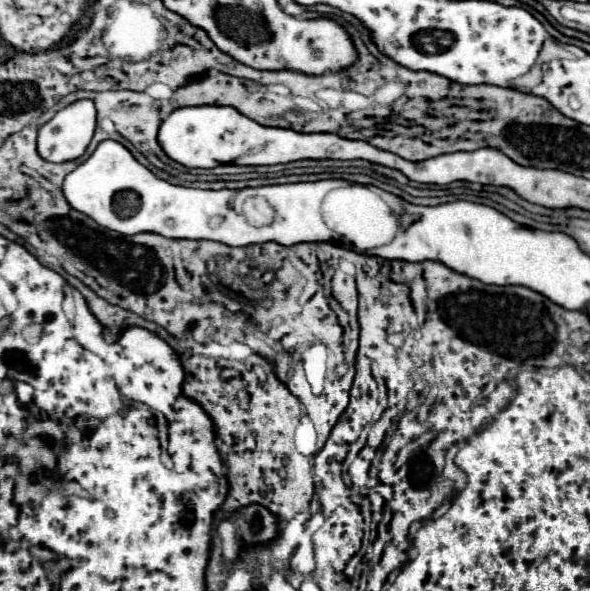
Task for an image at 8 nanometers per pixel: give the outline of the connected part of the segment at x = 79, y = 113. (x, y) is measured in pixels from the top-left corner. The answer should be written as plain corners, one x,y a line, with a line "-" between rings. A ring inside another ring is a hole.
77,100
69,106
65,106
63,110
59,110
47,124
43,124
39,128
39,140
37,140
37,148
39,154
49,160
49,162
69,162
79,158
95,132
95,104
91,100

